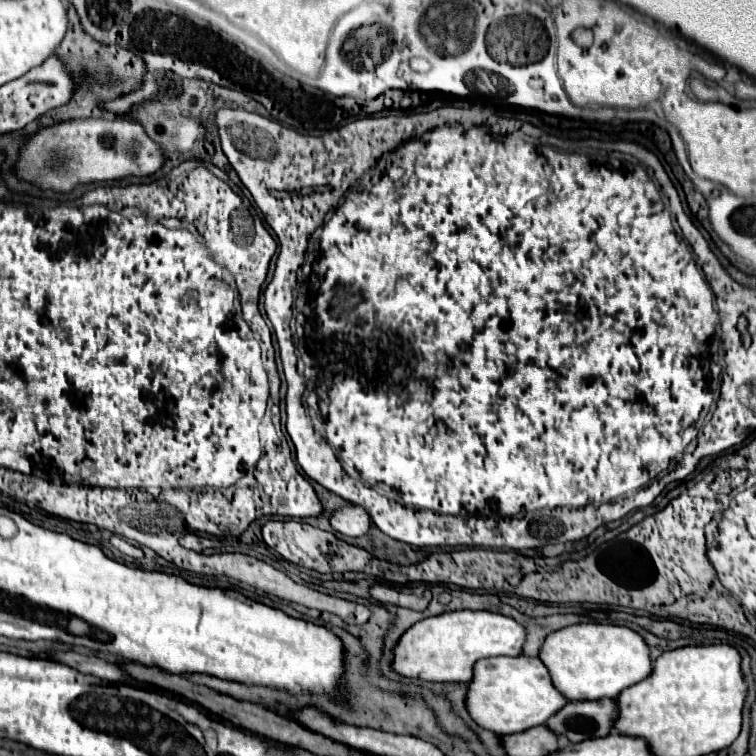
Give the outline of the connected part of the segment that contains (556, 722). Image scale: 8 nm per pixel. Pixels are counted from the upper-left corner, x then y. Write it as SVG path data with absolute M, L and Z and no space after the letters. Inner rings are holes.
M601 698L595 702L569 702L563 710L549 718L547 726L555 730L563 744L583 742L589 738L607 736L617 716L617 702L611 698Z

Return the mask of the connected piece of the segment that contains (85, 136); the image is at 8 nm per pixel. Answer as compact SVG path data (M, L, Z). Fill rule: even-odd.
M71 120L53 128L39 130L21 150L17 162L17 176L27 178L41 188L53 188L59 192L73 190L75 184L117 180L127 174L147 176L159 170L163 156L159 146L145 134L145 130L129 120Z

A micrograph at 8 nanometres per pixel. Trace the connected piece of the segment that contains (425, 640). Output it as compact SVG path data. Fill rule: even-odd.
M459 610L459 612L445 612L433 618L425 618L413 624L395 648L395 662L393 668L407 678L421 678L427 682L471 682L475 662L489 656L521 656L523 642L527 638L525 626L515 622L509 616L495 614L495 612L473 612L473 610Z

